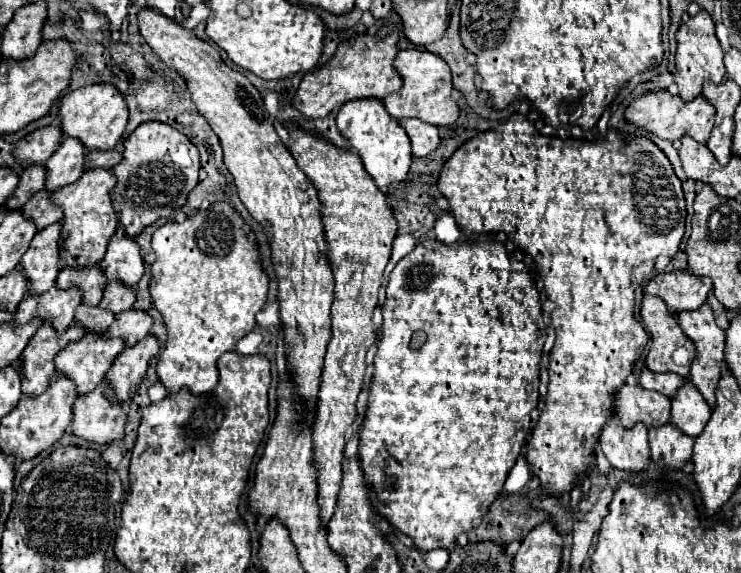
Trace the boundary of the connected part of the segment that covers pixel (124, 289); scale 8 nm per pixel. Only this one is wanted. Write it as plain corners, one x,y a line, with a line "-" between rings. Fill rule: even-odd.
111,280
109,286
105,288
105,294
103,294
103,300
101,300
101,308
109,308
111,312
119,314
123,310
133,308
135,300
137,300
135,286
125,286
125,282

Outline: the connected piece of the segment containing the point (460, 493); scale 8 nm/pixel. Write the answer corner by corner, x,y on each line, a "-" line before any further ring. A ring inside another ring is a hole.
421,240
413,252
397,262
389,274
387,298
383,304
383,338
375,354
375,376
369,388
367,404
367,422
359,432
359,458
363,472
373,488
373,504
379,514
389,520
397,530
413,538
417,548
429,552
433,548
453,548
459,534
469,532
473,522
483,518
489,506
503,492
509,470
521,454
521,448
531,430
531,410
539,400
539,368
541,368
541,350
547,338
547,326
543,322
541,298
535,286
535,280
529,268
523,262
513,262
509,250
503,242
455,242
443,244
439,240
-
415,332
425,332
427,340
419,348
411,346

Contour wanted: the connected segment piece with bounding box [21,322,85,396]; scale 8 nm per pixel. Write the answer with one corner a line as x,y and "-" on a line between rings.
45,322
29,340
27,348
21,356
21,374
23,374
23,394
41,394
53,376
55,370
55,356
67,342
79,340
85,336
85,326
75,322
63,334
59,334
51,322

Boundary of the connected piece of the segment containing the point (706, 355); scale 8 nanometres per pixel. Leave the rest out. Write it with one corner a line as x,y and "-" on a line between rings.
709,304
699,306
697,310
683,310
677,314
677,322
681,326
681,330
695,342
697,354
695,360
691,362
691,376
689,380
697,386
697,390
703,394
703,398
707,400
709,406
715,406
715,388
717,382
721,378
721,368
725,366
725,332
715,324
715,316

